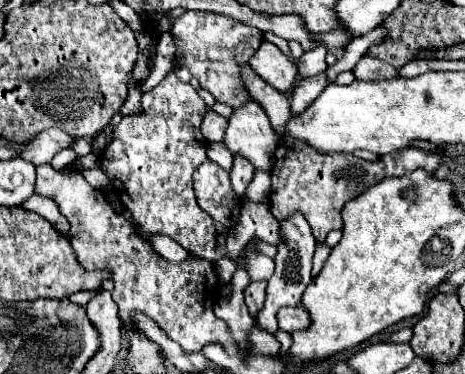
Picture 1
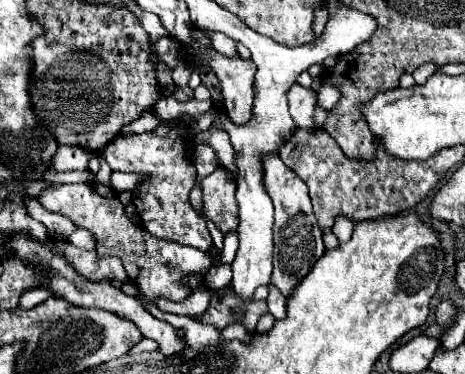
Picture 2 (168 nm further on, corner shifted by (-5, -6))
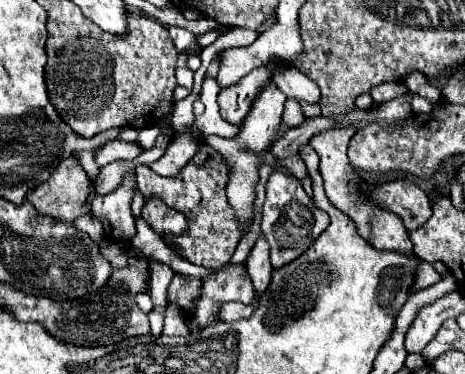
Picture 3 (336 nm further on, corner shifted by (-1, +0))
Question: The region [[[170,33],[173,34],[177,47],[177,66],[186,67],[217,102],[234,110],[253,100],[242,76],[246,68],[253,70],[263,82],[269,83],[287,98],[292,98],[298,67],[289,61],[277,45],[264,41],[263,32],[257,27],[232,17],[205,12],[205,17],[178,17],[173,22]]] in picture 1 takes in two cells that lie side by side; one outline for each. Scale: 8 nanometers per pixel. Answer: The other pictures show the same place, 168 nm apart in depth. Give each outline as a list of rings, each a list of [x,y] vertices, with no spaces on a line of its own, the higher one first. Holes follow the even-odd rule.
[[[205,12],[205,17],[178,17],[170,33],[173,34],[175,63],[186,67],[200,86],[206,89],[216,101],[234,109],[243,107],[253,100],[244,83],[242,72],[250,68],[250,59],[264,42],[264,35],[257,27],[252,27],[232,17]]]
[[[265,40],[249,63],[250,69],[259,75],[263,82],[272,85],[287,98],[292,98],[298,67],[289,61],[277,45]]]

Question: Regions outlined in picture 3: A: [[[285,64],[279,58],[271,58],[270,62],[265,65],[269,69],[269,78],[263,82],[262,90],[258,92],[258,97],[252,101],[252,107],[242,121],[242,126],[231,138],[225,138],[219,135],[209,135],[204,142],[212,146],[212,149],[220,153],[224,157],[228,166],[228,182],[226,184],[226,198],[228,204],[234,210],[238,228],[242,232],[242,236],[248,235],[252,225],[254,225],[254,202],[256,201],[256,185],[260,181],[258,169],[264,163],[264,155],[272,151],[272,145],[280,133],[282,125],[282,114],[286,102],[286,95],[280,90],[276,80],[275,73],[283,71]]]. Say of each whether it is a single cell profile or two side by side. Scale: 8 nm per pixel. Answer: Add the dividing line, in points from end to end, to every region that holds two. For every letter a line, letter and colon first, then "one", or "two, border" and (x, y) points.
A: one

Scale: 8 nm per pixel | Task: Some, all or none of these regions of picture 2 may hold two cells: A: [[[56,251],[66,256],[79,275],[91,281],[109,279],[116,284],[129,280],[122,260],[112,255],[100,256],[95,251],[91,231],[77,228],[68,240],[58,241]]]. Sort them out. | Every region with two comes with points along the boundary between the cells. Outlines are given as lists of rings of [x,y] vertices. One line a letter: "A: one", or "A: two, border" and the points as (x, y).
A: two, border (66, 241), (81, 249), (94, 250)

